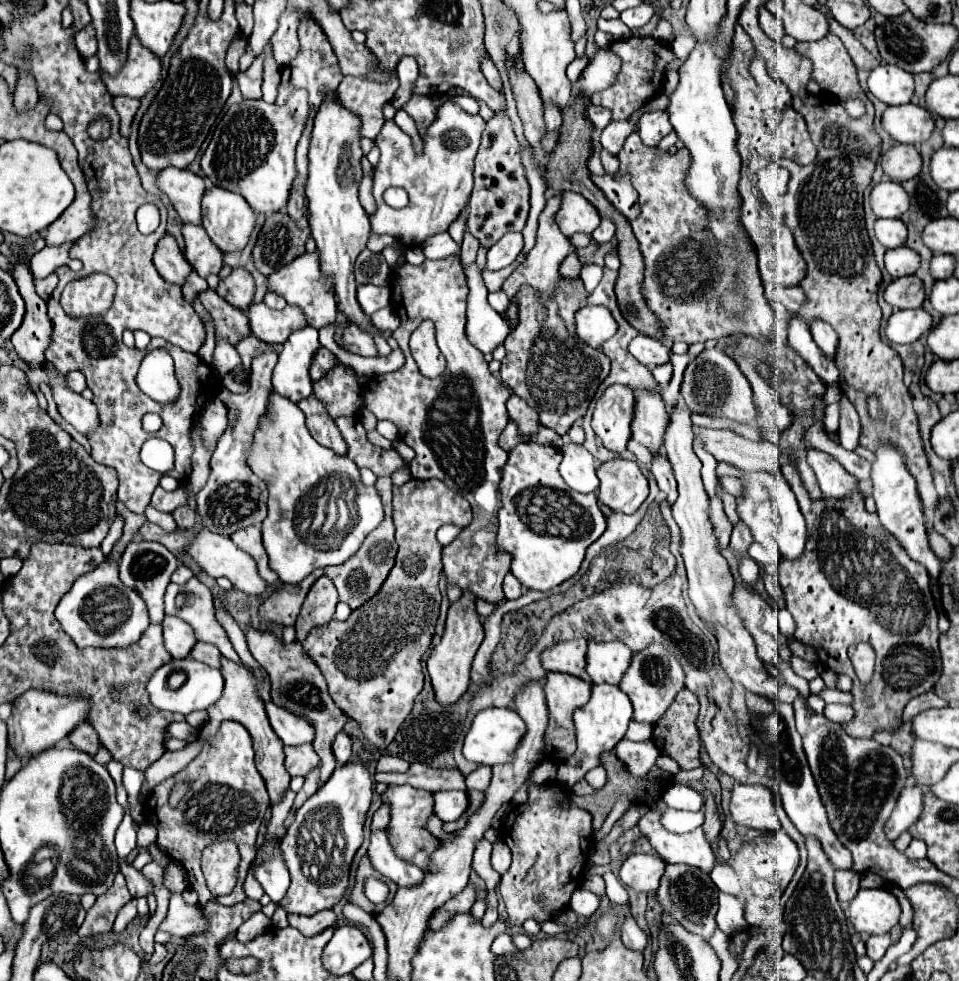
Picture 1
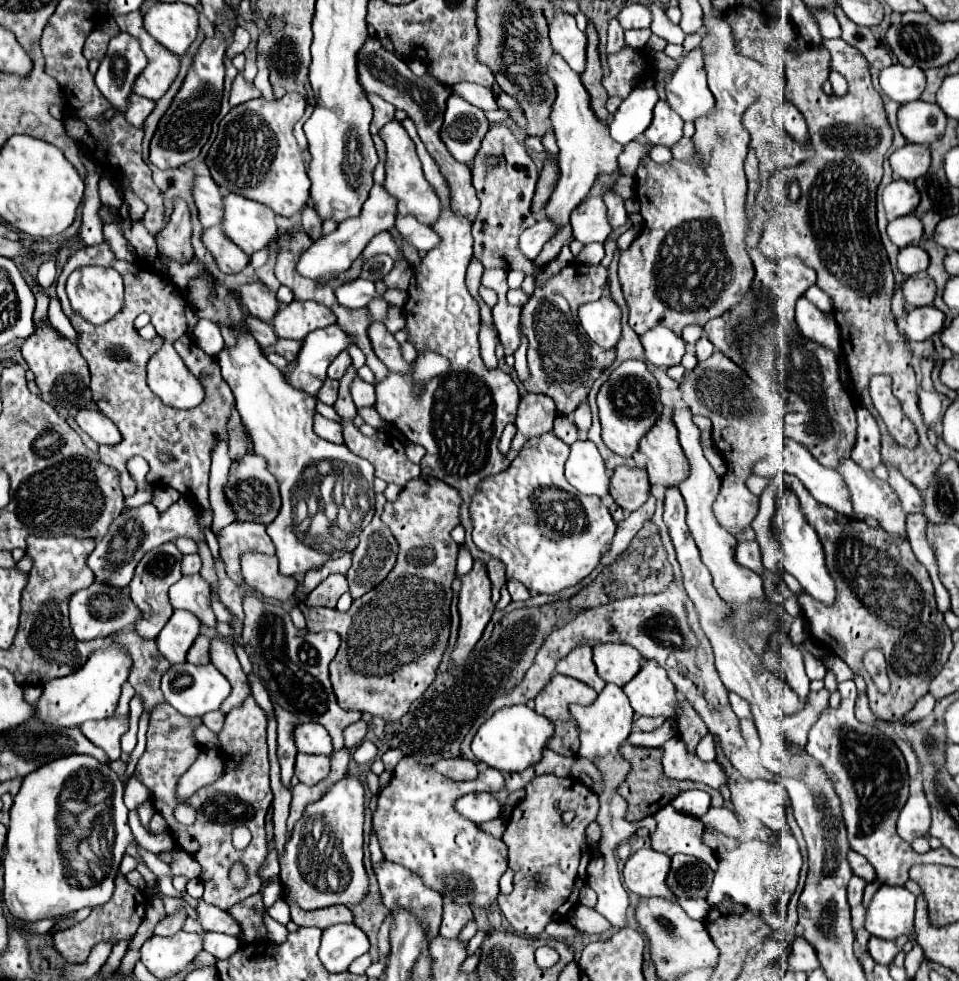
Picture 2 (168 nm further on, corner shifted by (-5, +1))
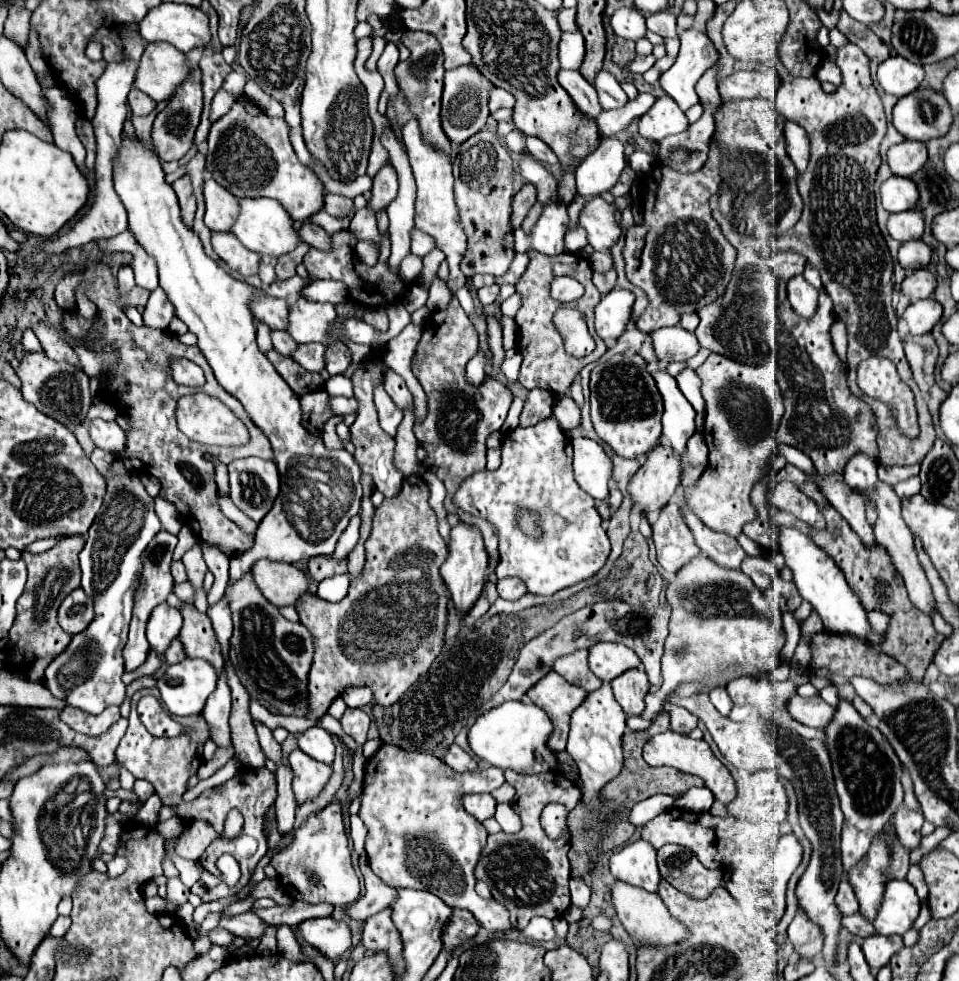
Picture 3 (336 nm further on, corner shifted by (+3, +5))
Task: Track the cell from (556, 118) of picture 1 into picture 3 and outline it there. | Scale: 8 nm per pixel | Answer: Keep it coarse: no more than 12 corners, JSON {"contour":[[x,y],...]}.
{"contour":[[527,137],[527,151],[543,163],[559,163],[557,155],[537,137]]}

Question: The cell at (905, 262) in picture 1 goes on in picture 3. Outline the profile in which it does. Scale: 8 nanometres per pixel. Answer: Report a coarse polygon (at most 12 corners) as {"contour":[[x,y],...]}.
{"contour":[[907,241],[899,249],[899,265],[907,271],[927,267],[931,247]]}

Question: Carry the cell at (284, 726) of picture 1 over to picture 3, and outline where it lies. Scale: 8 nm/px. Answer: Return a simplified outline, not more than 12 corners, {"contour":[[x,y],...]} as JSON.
{"contour":[[321,727],[299,735],[299,749],[311,759],[331,765],[335,745]]}

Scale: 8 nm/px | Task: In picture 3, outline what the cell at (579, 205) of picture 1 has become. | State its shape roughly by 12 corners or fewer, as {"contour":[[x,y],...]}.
{"contour":[[595,197],[581,211],[589,245],[607,251],[621,227],[617,207]]}

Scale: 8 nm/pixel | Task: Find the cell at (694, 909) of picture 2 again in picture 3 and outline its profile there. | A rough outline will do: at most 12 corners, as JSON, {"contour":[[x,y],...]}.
{"contour":[[643,839],[611,855],[613,877],[655,893],[653,845]]}

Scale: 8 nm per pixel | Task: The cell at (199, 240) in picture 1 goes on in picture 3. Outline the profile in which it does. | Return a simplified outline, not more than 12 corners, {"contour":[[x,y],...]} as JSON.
{"contour":[[213,233],[215,253],[249,277],[261,255],[249,251],[233,233]]}

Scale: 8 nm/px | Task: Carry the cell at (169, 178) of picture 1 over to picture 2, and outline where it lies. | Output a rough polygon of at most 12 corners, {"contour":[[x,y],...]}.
{"contour":[[195,177],[193,201],[203,227],[219,225],[223,205],[211,177]]}

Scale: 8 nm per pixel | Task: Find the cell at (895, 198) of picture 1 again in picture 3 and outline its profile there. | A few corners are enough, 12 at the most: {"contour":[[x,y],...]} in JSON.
{"contour":[[893,175],[881,185],[889,213],[909,211],[917,203],[911,179]]}

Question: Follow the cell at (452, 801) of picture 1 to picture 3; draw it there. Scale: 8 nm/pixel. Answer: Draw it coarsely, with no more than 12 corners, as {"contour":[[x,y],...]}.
{"contour":[[489,793],[465,795],[463,807],[477,821],[495,815],[495,799]]}

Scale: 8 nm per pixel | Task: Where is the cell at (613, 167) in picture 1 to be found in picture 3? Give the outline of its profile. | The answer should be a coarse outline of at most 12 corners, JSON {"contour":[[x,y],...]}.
{"contour":[[559,71],[559,83],[579,111],[595,119],[603,109],[579,71]]}

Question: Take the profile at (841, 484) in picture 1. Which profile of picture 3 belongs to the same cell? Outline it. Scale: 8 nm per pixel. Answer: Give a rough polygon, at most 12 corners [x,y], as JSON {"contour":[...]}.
{"contour":[[879,481],[867,501],[877,507],[877,543],[891,555],[909,599],[929,617],[933,589],[917,559],[901,501]]}

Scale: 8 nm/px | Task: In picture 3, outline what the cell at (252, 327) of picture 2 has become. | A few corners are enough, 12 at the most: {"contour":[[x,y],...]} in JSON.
{"contour":[[273,331],[273,347],[291,357],[297,343],[285,331]]}

